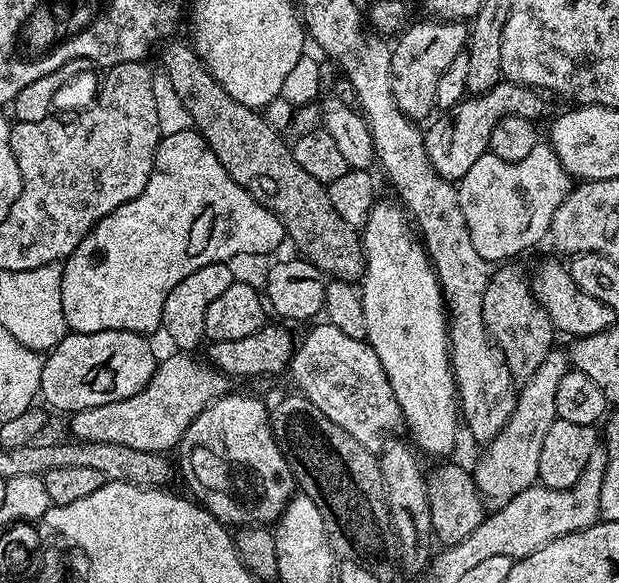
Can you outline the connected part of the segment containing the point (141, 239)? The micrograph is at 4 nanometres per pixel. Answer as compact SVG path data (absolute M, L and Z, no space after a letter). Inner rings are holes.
M193 129L163 135L158 140L158 148L154 154L154 168L148 177L148 185L144 185L144 193L140 193L140 197L120 205L112 213L108 213L108 217L101 219L86 234L84 241L80 241L78 248L64 260L60 301L64 305L66 326L71 332L135 331L141 335L149 336L150 331L157 332L161 328L162 310L164 309L164 301L168 301L168 293L172 293L172 289L176 289L176 285L180 285L180 281L184 281L184 277L188 277L188 273L196 273L196 269L204 269L204 265L234 261L237 255L266 255L269 251L276 250L281 243L285 244L286 242L286 231L282 227L282 222L268 209L264 209L264 205L260 205L260 201L256 201L247 191L240 189L240 185L236 185L236 181L232 181L232 177L228 177L224 165L220 165L216 153L212 153L212 149L207 145L206 138Z

